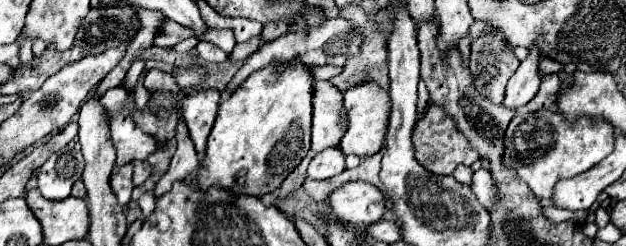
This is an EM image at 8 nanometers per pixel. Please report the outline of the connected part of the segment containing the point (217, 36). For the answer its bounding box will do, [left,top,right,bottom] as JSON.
[204,29,236,53]

